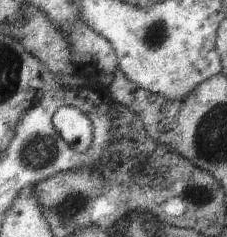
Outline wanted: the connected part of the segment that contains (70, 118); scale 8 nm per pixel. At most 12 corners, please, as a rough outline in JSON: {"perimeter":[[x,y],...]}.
{"perimeter":[[73,106],[52,117],[57,133],[75,151],[92,140],[92,123]]}

